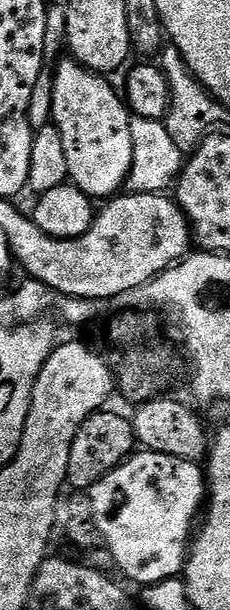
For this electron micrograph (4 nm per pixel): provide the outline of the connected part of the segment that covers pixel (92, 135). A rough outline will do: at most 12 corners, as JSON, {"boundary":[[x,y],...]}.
{"boundary":[[72,59],[53,73],[51,121],[69,181],[120,194],[131,113],[112,80]]}

